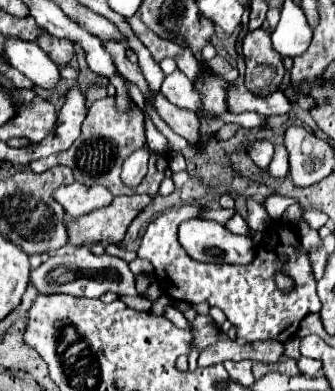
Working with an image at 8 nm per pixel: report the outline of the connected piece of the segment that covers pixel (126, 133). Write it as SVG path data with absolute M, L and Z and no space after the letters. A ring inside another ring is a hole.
M102 98L96 100L90 110L88 116L82 124L82 134L80 138L66 150L66 152L58 152L50 156L50 168L52 166L70 166L74 172L74 178L80 184L92 186L92 184L102 184L106 186L114 196L130 196L130 194L148 194L148 196L156 196L158 194L158 186L164 180L164 170L168 164L168 156L166 154L158 154L152 152L150 158L150 170L146 174L146 178L142 180L140 186L136 188L128 188L122 180L120 180L120 168L122 162L136 150L136 148L148 148L146 146L146 136L144 136L144 116L142 110L136 106L134 112L126 114L126 112L118 112L114 106L114 98Z

